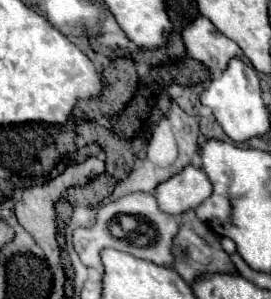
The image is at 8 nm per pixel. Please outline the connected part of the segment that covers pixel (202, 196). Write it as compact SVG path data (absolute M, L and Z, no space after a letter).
M194 165L184 167L178 175L156 187L156 199L164 213L180 217L186 209L196 209L212 193L210 179Z

